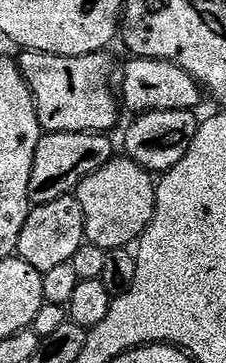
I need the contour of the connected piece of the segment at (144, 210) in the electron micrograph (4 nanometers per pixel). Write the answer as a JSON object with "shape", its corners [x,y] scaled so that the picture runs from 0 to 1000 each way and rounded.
{"shape":[[[509,433],[456,466],[403,477],[341,512],[332,543],[367,565],[376,656],[460,691],[527,691],[602,672],[659,628],[695,573],[695,504],[566,433]]]}

